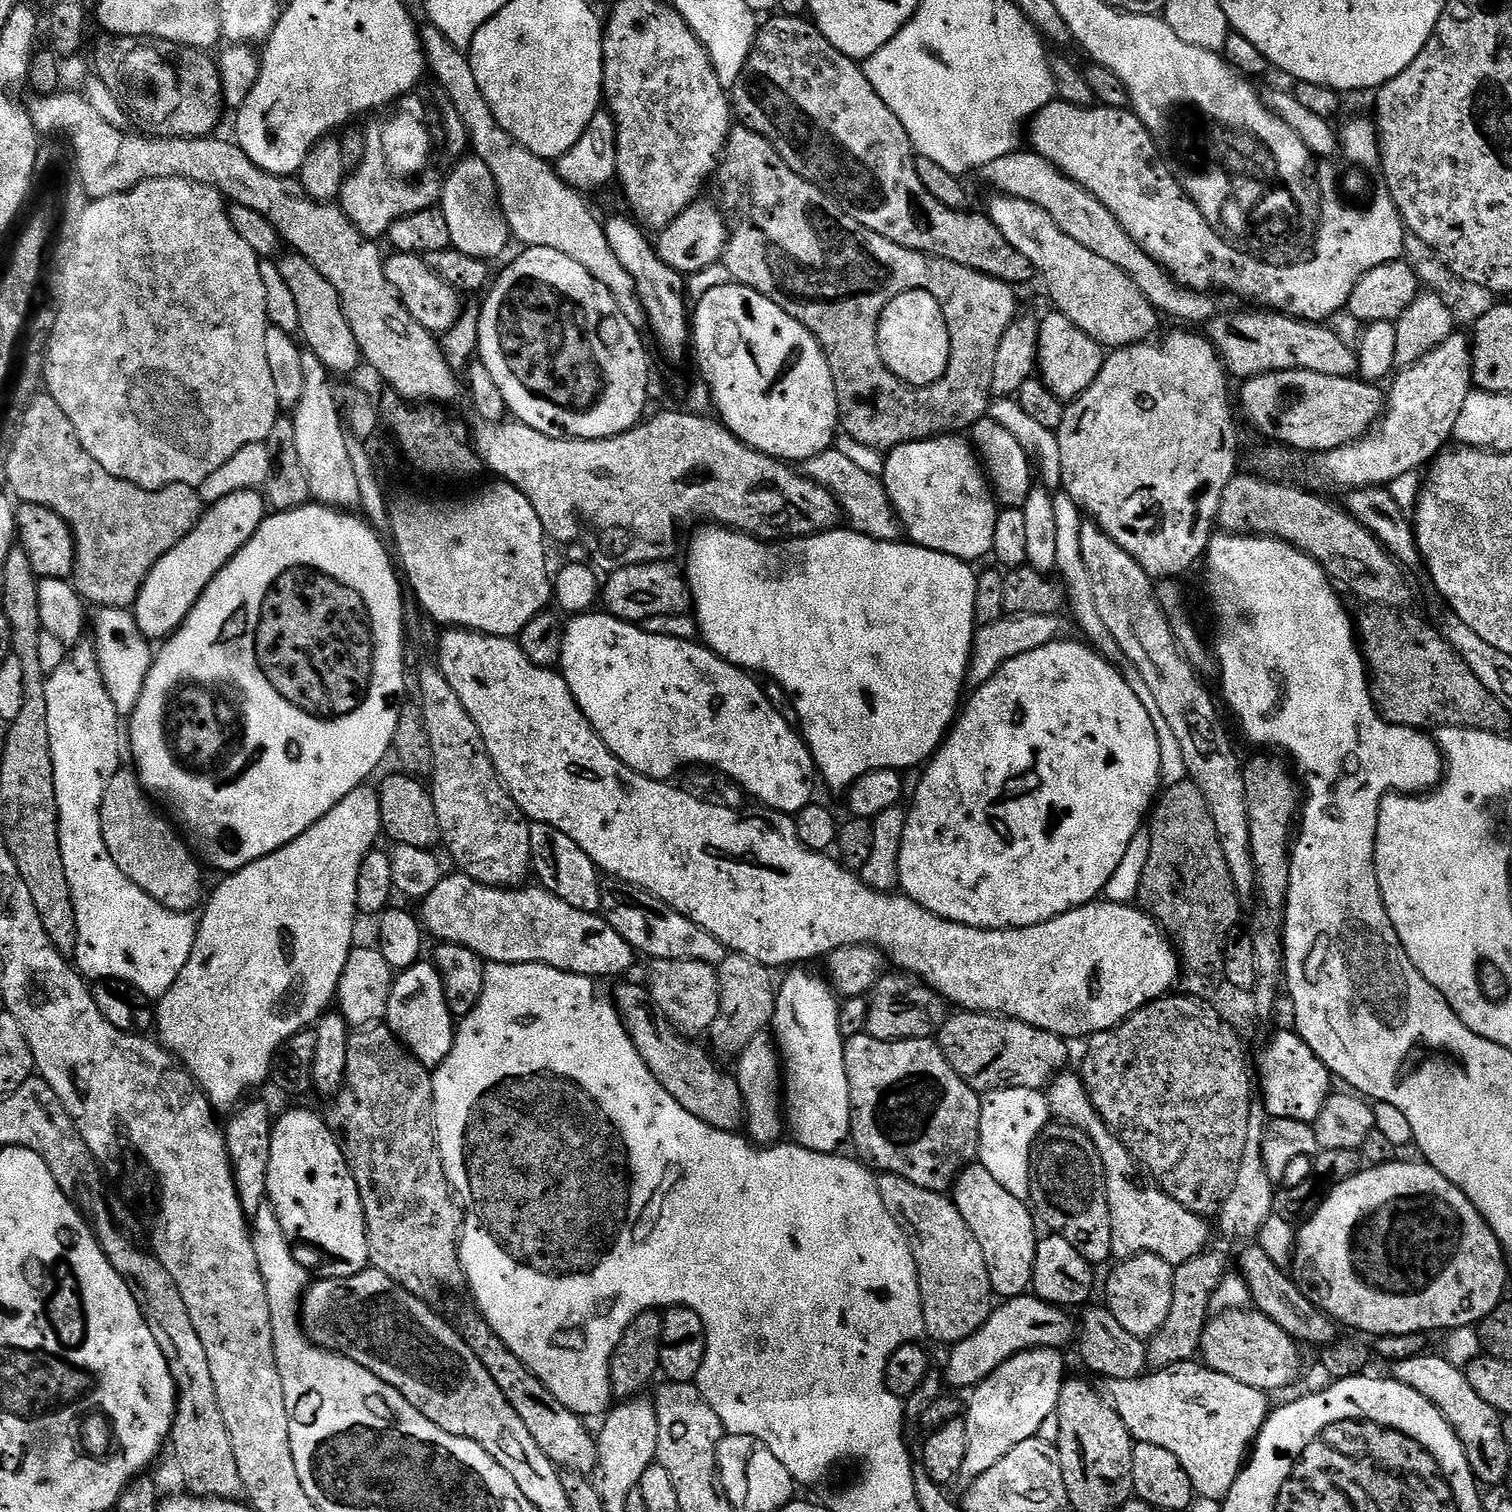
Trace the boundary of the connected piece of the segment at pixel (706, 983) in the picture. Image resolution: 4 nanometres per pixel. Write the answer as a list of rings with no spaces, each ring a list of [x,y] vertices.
[[[652,960],[649,965],[646,987],[657,1013],[685,1037],[707,1033],[720,1013],[719,971],[701,960]]]

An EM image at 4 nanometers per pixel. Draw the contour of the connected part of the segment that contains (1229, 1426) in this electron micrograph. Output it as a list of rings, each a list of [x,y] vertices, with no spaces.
[[[1196,1360],[1158,1368],[1133,1380],[1109,1380],[1106,1387],[1107,1399],[1126,1422],[1133,1441],[1170,1450],[1190,1474],[1193,1493],[1216,1502],[1230,1494],[1270,1411],[1269,1393],[1234,1382]]]

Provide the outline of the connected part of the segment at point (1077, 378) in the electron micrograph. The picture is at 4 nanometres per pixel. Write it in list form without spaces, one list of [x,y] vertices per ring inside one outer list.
[[[1055,310],[1049,312],[1045,320],[1039,321],[1040,334],[1036,355],[1038,376],[1057,399],[1071,402],[1077,400],[1092,385],[1094,378],[1098,378],[1106,359],[1106,348],[1090,338],[1090,334],[1078,330],[1078,326],[1070,322],[1070,318]]]

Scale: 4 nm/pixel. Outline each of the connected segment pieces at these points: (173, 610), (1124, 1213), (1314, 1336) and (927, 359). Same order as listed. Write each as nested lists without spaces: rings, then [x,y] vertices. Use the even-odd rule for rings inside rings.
[[[255,488],[226,494],[216,504],[203,509],[200,521],[150,570],[134,605],[138,630],[149,642],[160,642],[172,635],[202,598],[206,586],[254,538],[266,515],[266,501]]]
[[[1065,1070],[1053,1076],[1047,1085],[1046,1095],[1049,1113],[1059,1123],[1085,1132],[1102,1158],[1112,1223],[1112,1254],[1117,1261],[1149,1252],[1175,1266],[1192,1260],[1209,1247],[1209,1221],[1186,1210],[1186,1206],[1167,1196],[1159,1184],[1146,1175],[1143,1167],[1132,1157],[1132,1152],[1098,1114],[1091,1095],[1084,1089],[1083,1079],[1077,1073],[1075,1076],[1071,1070]]]
[[[1248,1246],[1240,1256],[1239,1275],[1244,1277],[1252,1292],[1252,1301],[1255,1311],[1266,1314],[1282,1330],[1286,1330],[1297,1341],[1306,1340],[1310,1344],[1319,1346],[1332,1345],[1338,1339],[1338,1325],[1335,1320],[1324,1315],[1315,1304],[1312,1303],[1309,1293],[1291,1275],[1287,1276],[1285,1269],[1270,1260],[1266,1251],[1258,1246]]]
[[[904,291],[884,308],[879,320],[879,352],[884,366],[916,388],[932,385],[949,366],[950,336],[941,304],[928,291]]]

